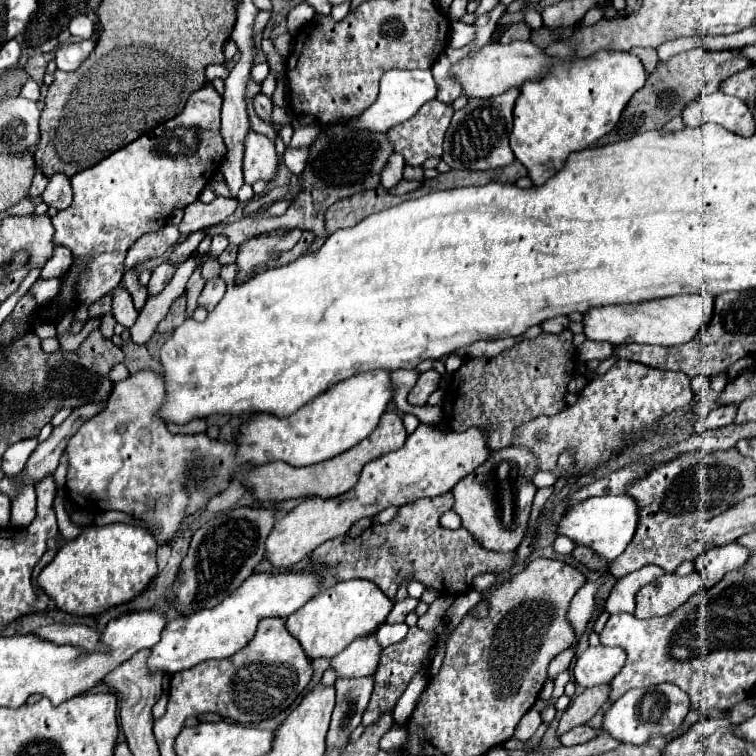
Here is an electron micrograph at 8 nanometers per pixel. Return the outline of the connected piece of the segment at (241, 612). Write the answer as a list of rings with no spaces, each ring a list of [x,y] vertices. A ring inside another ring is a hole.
[[[311,571],[289,573],[253,573],[247,581],[227,595],[219,605],[193,613],[191,617],[179,617],[161,633],[161,641],[151,649],[147,665],[151,671],[177,673],[191,669],[209,659],[227,659],[243,649],[255,635],[257,625],[265,617],[289,617],[309,599],[323,591],[323,579]]]

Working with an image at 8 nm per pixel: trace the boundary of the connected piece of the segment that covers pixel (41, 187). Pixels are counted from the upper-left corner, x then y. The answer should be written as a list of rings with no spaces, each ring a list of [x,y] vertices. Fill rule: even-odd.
[[[37,171],[35,173],[35,177],[33,177],[33,185],[31,185],[31,191],[29,191],[29,197],[31,199],[35,199],[35,197],[39,197],[43,191],[45,191],[45,187],[47,187],[47,183],[49,183],[49,177],[45,177],[41,171]]]

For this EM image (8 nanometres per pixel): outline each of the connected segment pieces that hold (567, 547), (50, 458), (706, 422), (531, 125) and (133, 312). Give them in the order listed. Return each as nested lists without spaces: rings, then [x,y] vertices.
[[[559,537],[559,539],[555,539],[555,543],[553,543],[553,549],[555,549],[555,553],[559,553],[559,555],[569,555],[575,547],[577,547],[577,545],[571,543],[569,537]]]
[[[99,401],[99,403],[89,403],[83,407],[77,407],[59,427],[53,429],[51,437],[43,443],[39,443],[39,447],[33,451],[33,455],[27,461],[27,467],[23,469],[25,479],[31,483],[41,481],[45,475],[53,473],[57,469],[59,457],[67,447],[67,441],[73,437],[73,433],[77,433],[77,429],[91,417],[99,415],[101,411],[105,411],[107,401]]]
[[[733,405],[733,409],[713,409],[707,417],[703,417],[703,419],[697,421],[695,431],[697,433],[705,433],[709,429],[719,429],[719,427],[725,427],[725,425],[733,423],[735,409],[737,409],[737,405]]]
[[[601,49],[581,61],[563,59],[539,81],[525,81],[513,109],[511,149],[527,167],[533,183],[545,183],[549,175],[563,169],[569,153],[591,147],[607,135],[645,79],[647,73],[639,57],[625,51]]]
[[[117,287],[111,293],[111,297],[113,297],[113,301],[111,301],[111,313],[117,319],[117,323],[121,323],[123,327],[133,327],[133,323],[139,317],[139,311],[135,309],[131,295],[123,287]]]

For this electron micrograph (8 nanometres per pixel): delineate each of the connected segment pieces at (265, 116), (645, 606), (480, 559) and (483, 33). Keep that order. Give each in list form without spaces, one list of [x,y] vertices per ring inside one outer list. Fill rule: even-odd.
[[[259,93],[259,95],[255,97],[255,101],[253,101],[253,107],[255,107],[257,115],[259,115],[265,123],[273,123],[273,121],[271,121],[271,109],[273,109],[273,103],[271,103],[271,99],[269,99],[267,95]]]
[[[665,573],[657,581],[645,585],[639,589],[635,601],[635,617],[639,619],[649,619],[655,615],[669,615],[673,613],[679,605],[683,605],[693,593],[697,593],[701,587],[699,573],[691,573],[685,577]]]
[[[445,493],[431,499],[417,499],[409,505],[403,505],[399,513],[387,524],[375,523],[355,538],[337,537],[319,545],[311,559],[315,563],[323,563],[337,571],[339,581],[343,579],[369,579],[379,589],[395,599],[395,593],[403,579],[411,577],[427,587],[461,595],[471,589],[471,581],[475,575],[491,571],[501,573],[507,571],[513,563],[515,553],[491,553],[483,549],[467,531],[447,531],[441,529],[439,517],[453,507],[453,495]]]
[[[497,3],[497,7],[495,7],[493,11],[489,11],[485,17],[479,17],[479,19],[475,21],[477,37],[475,37],[475,41],[473,41],[475,47],[473,47],[471,53],[479,51],[481,45],[487,45],[487,43],[491,41],[491,33],[493,33],[493,29],[495,29],[495,25],[497,25],[497,21],[499,21],[499,17],[501,17],[503,13],[505,13],[503,3]]]

